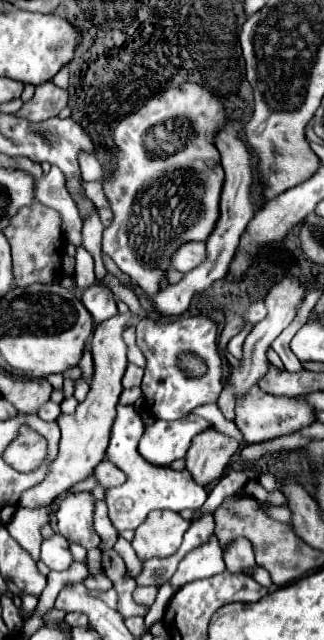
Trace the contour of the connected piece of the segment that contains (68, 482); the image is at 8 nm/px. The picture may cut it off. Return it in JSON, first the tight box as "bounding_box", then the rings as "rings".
{"bounding_box":[19,315,131,507],"rings":[[[115,315],[101,323],[91,339],[91,353],[93,353],[93,363],[95,371],[89,383],[89,393],[83,403],[77,405],[77,411],[73,415],[61,415],[57,419],[61,427],[61,443],[59,443],[59,455],[55,459],[55,465],[51,465],[51,473],[33,489],[25,491],[21,495],[19,505],[21,507],[43,507],[51,499],[59,497],[63,491],[73,487],[75,483],[87,479],[95,467],[105,459],[109,435],[111,435],[111,423],[115,421],[115,407],[121,395],[121,377],[127,367],[127,345],[121,337],[123,327],[131,315]]]}

